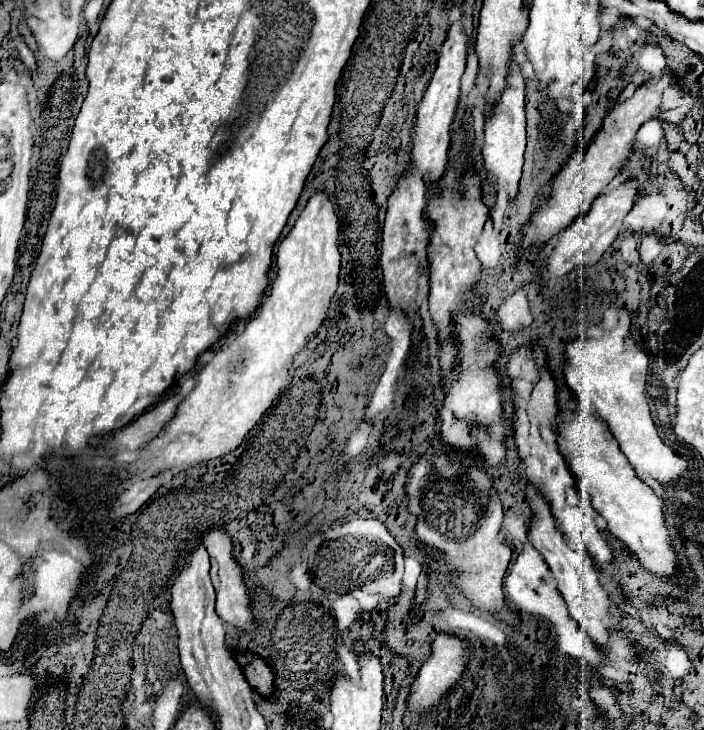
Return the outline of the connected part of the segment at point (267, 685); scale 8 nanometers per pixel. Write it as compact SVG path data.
M237 655L237 661L239 665L245 665L243 673L253 689L259 689L259 693L269 693L269 689L273 689L273 675L269 673L269 667L259 657Z

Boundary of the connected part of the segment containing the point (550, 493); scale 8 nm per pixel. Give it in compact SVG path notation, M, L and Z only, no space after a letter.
M529 347L517 349L507 365L507 373L513 379L513 401L517 407L513 421L515 441L519 447L519 455L525 461L529 481L533 483L537 493L549 503L551 513L559 523L559 531L567 543L575 543L579 539L597 565L613 563L613 551L595 523L597 511L591 507L583 491L577 489L569 467L565 467L565 457L557 447L557 431L553 429L553 425L557 425L559 409L555 399L555 381L545 369L545 353L541 349Z

